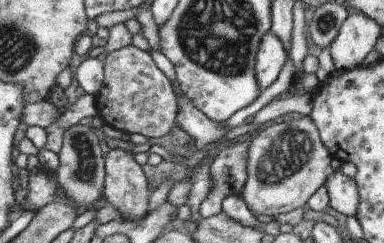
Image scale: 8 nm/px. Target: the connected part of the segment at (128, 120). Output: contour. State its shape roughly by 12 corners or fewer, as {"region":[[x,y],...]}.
{"region":[[132,44],[101,57],[94,95],[104,124],[162,137],[175,95]]}

